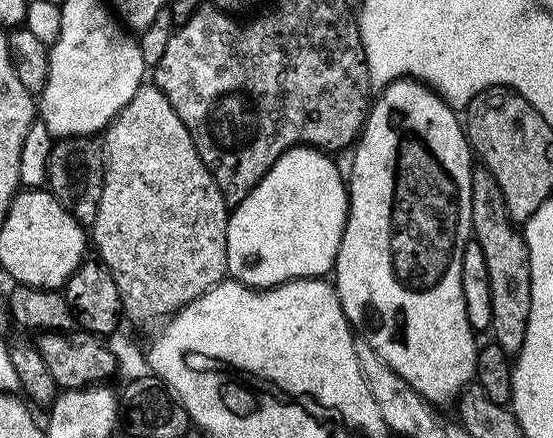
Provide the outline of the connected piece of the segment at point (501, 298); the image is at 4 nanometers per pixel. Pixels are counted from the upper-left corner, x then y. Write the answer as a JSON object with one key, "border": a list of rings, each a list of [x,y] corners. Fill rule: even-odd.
{"border":[[[484,170],[473,173],[471,222],[476,247],[480,248],[483,254],[485,269],[489,275],[492,339],[504,352],[516,354],[521,351],[525,341],[527,322],[531,314],[531,266],[528,244],[518,225],[509,217],[503,190],[499,190],[499,182],[495,182],[493,175]]]}

